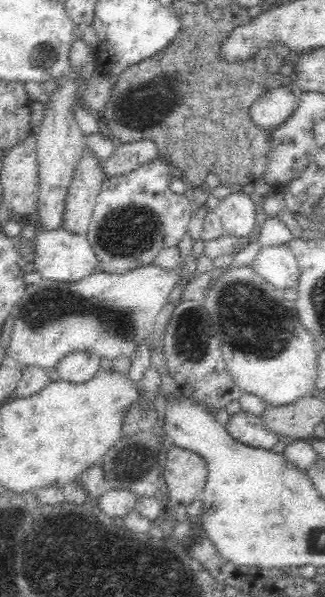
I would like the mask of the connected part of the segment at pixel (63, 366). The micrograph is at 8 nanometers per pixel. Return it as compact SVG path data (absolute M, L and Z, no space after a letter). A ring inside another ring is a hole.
M87 351L67 353L55 366L58 380L73 383L90 380L99 368L100 356Z

